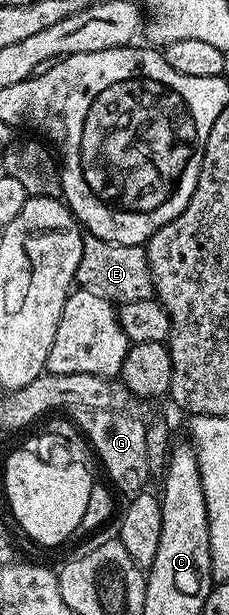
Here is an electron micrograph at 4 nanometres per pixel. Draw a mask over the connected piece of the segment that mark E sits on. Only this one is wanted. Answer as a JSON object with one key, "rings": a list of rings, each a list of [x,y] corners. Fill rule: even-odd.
{"rings":[[[96,235],[85,237],[75,281],[80,288],[91,291],[91,295],[99,295],[118,306],[150,300],[153,293],[153,280],[149,274],[145,245],[120,245],[99,239]]]}

